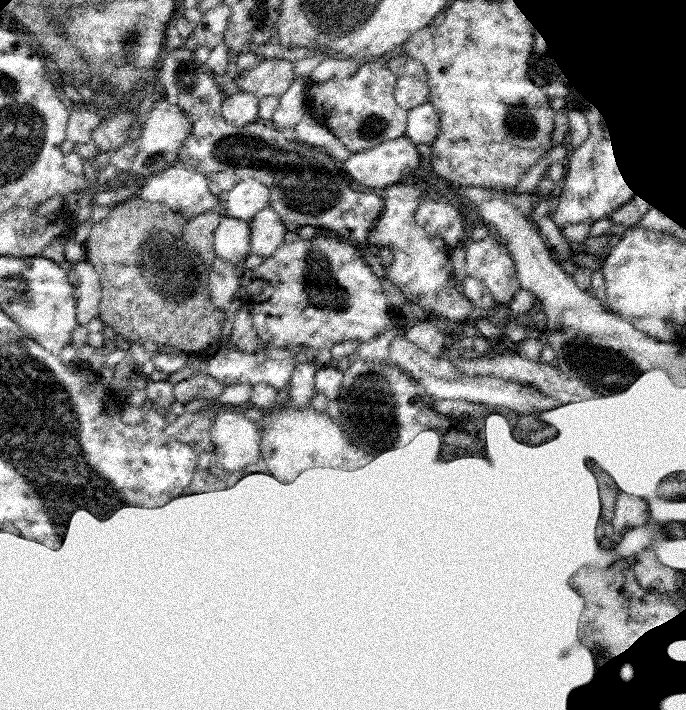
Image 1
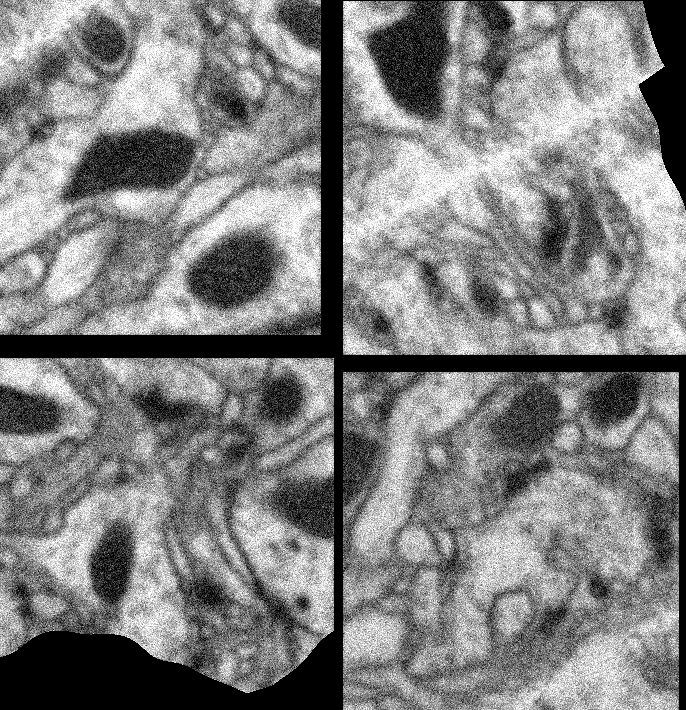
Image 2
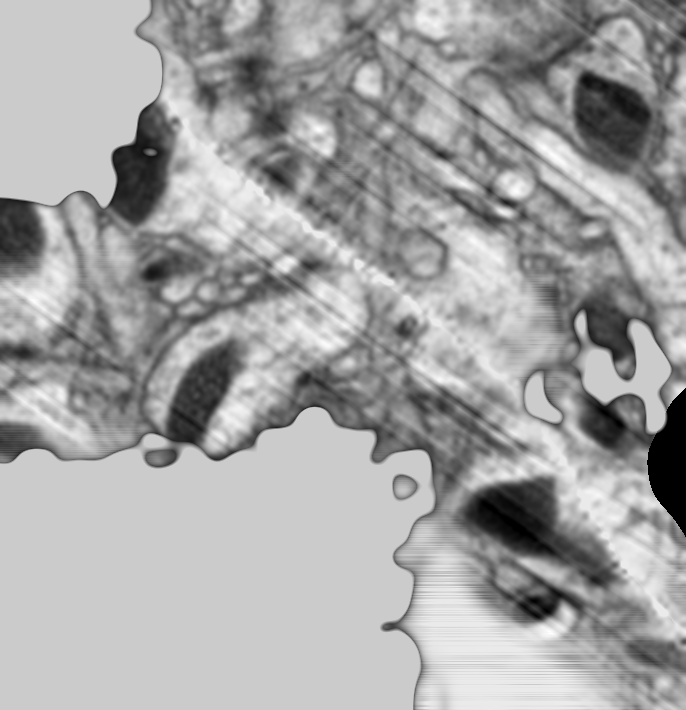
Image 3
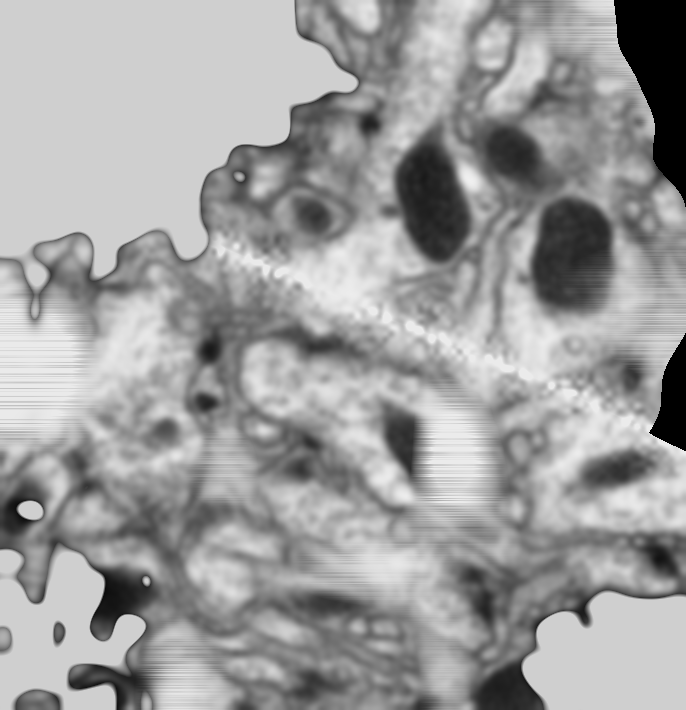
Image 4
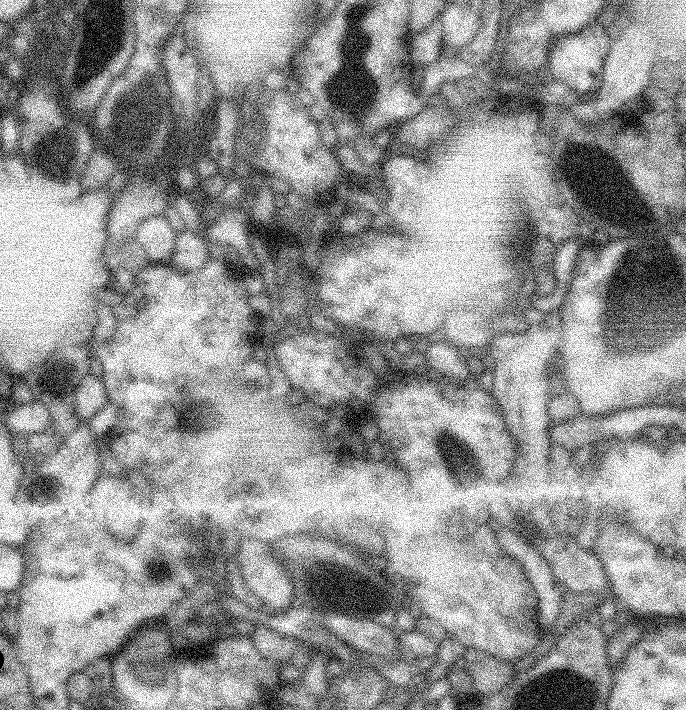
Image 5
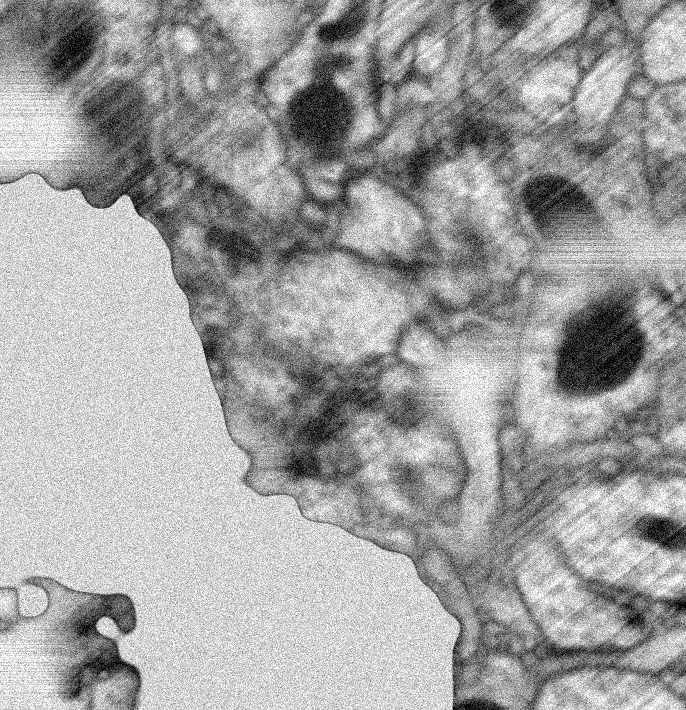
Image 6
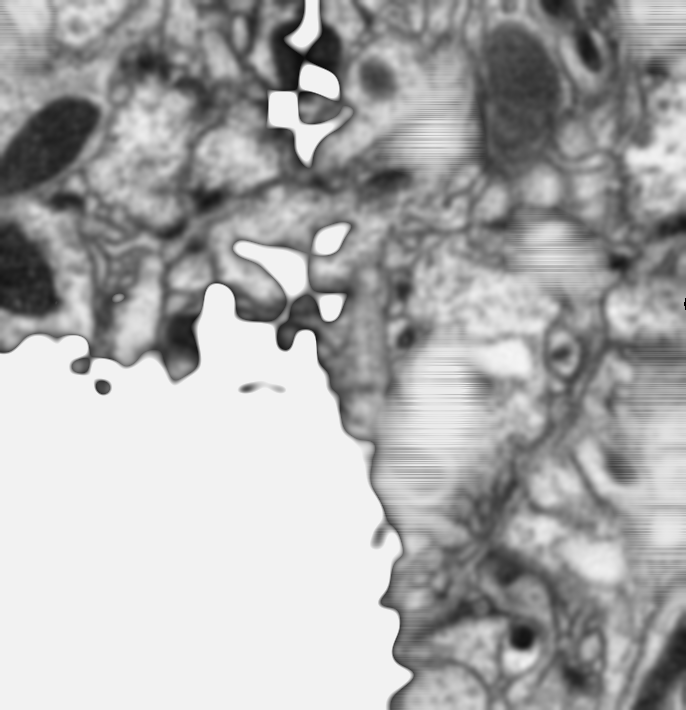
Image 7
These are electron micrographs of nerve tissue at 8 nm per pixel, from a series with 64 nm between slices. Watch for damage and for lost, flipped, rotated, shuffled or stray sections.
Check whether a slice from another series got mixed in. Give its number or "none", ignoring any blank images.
1

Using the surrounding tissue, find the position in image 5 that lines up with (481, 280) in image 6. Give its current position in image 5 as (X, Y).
(521, 253)

